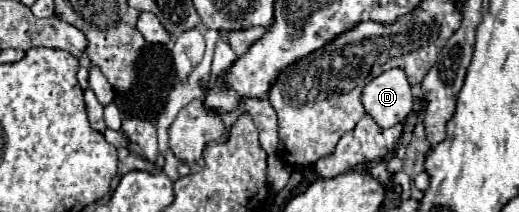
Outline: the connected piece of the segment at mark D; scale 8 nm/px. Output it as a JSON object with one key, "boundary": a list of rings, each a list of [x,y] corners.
{"boundary":[[[392,68],[376,76],[364,88],[362,104],[382,128],[392,128],[394,124],[404,122],[414,108],[414,96],[404,70]]]}

